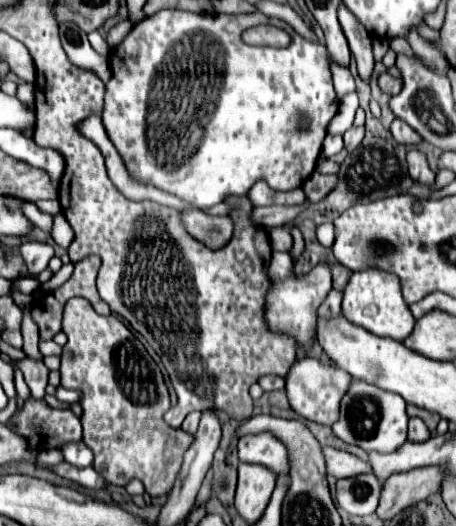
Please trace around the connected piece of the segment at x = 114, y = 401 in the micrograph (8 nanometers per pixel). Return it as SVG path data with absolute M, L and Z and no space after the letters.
M72 298L66 302L62 332L68 336L60 364L62 386L82 392L82 440L94 452L94 470L112 486L126 486L130 480L138 478L150 496L166 496L174 488L176 476L182 468L182 456L190 448L194 436L184 430L170 428L162 420L164 412L170 408L170 394L160 368L118 316L100 316L84 298Z

